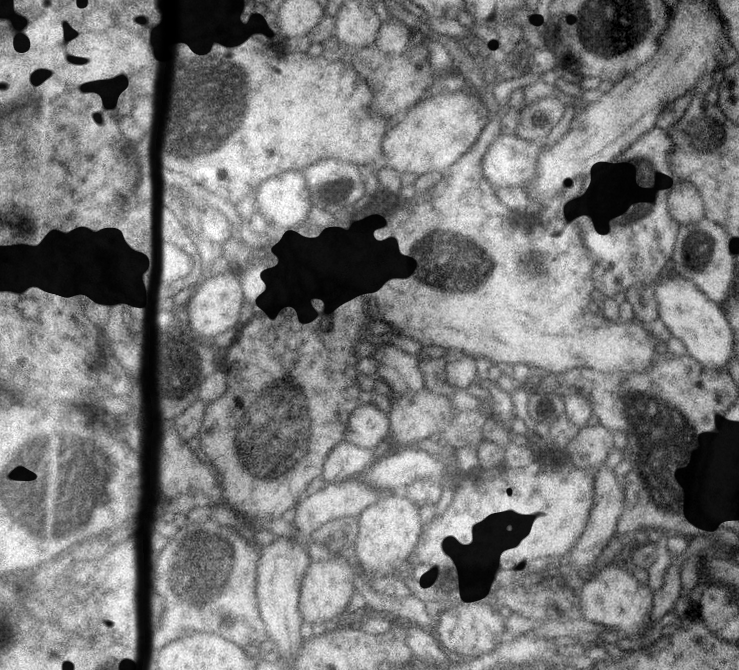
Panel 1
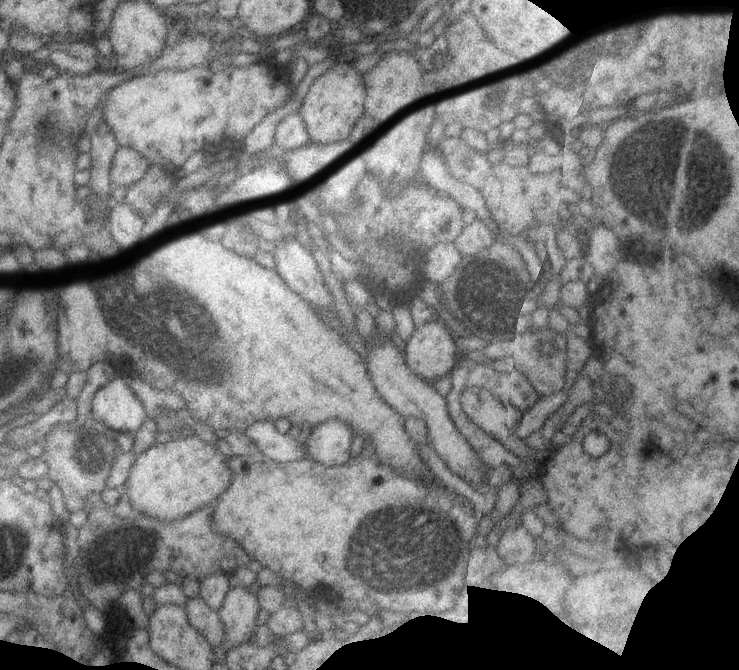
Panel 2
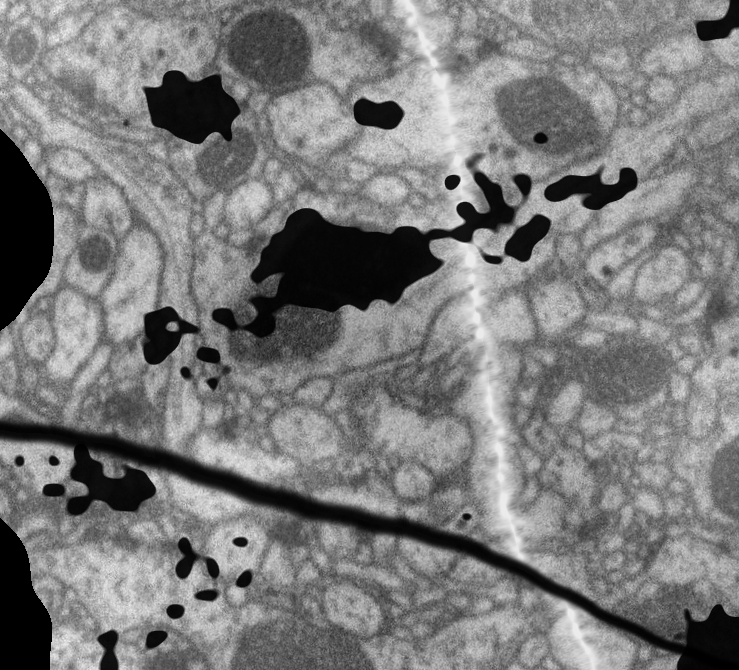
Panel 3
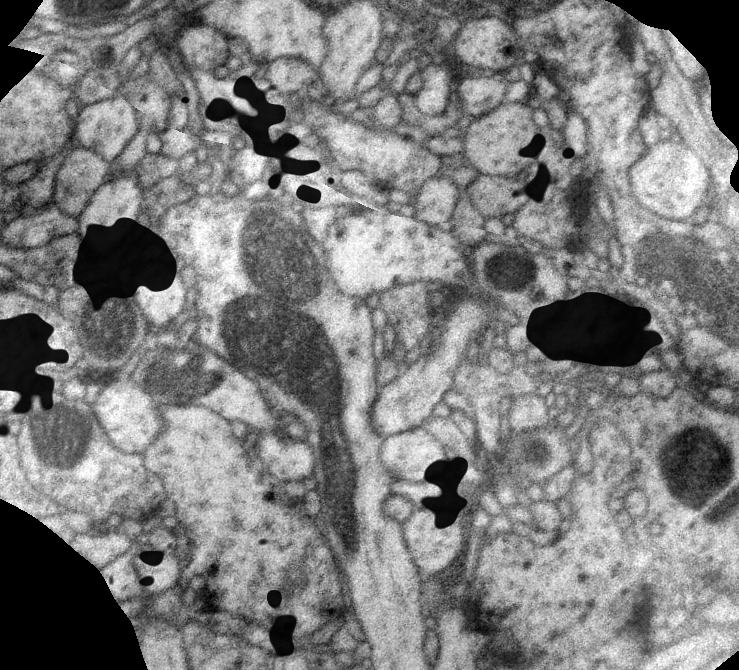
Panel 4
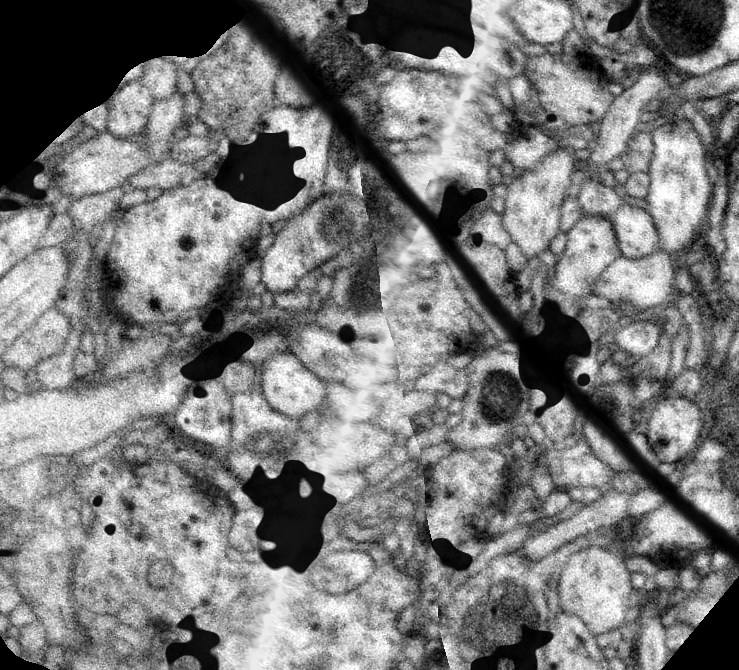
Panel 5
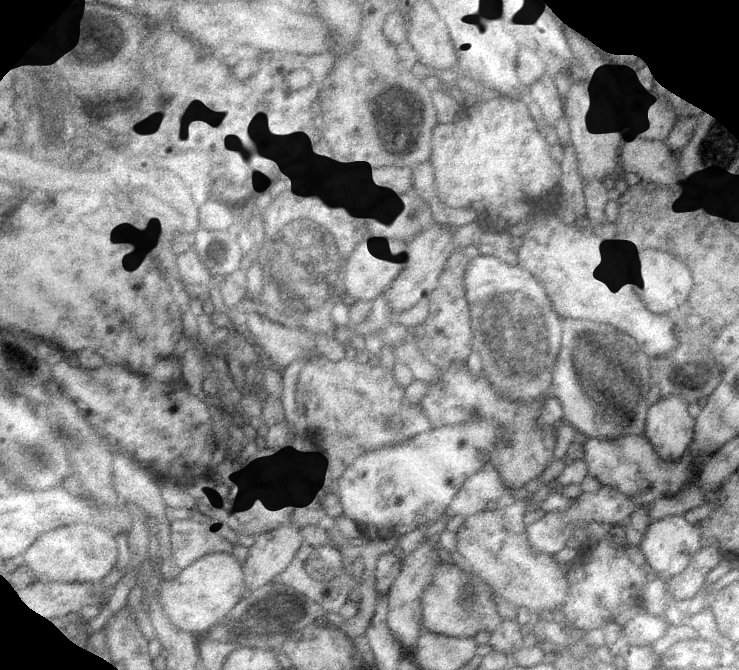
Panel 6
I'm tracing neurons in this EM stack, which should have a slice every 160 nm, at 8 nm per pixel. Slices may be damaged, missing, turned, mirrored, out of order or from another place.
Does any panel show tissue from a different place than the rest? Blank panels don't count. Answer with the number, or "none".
none

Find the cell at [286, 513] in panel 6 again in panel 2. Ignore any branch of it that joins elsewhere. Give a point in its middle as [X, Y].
[393, 87]

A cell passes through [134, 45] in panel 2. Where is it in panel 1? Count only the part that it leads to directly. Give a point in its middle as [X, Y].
[615, 598]

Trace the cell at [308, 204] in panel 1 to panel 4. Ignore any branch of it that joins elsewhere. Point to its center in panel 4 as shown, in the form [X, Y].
[289, 459]

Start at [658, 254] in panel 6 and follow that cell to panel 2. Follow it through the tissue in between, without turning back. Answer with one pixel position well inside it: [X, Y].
[167, 479]

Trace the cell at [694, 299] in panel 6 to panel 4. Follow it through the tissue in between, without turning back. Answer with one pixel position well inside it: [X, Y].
[66, 455]

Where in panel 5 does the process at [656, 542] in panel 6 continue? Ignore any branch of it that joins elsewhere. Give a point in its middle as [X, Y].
[542, 18]

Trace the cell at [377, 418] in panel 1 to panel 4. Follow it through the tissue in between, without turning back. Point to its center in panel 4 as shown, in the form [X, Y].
[436, 195]

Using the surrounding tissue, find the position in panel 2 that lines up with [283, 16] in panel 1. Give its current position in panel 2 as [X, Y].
[313, 622]

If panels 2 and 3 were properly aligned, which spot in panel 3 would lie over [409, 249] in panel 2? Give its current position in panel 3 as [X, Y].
[533, 415]

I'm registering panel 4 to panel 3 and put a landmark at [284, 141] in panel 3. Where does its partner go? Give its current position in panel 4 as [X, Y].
[145, 383]

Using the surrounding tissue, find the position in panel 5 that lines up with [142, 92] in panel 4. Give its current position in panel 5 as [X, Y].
[583, 87]

